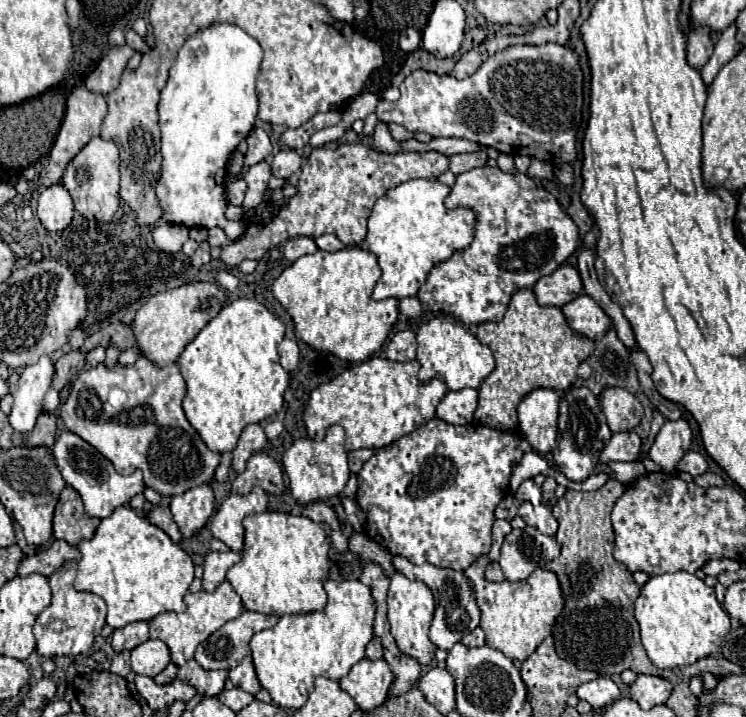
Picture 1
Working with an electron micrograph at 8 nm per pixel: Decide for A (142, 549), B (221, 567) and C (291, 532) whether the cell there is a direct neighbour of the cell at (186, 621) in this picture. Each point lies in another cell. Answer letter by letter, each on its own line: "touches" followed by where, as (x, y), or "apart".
A: touches (171, 611)
B: touches (214, 590)
C: touches (236, 593)

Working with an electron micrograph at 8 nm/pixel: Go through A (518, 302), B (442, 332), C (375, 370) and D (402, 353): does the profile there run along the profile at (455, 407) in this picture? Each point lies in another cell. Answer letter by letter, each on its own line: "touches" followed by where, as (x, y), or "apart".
A: touches (476, 406)
B: touches (464, 388)
C: touches (439, 402)
D: apart

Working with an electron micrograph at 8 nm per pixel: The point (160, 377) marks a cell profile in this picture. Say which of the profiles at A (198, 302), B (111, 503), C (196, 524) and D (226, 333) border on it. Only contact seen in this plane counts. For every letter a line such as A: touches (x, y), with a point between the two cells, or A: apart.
A: touches (157, 365)
B: touches (105, 456)
C: touches (188, 490)
D: touches (187, 417)

